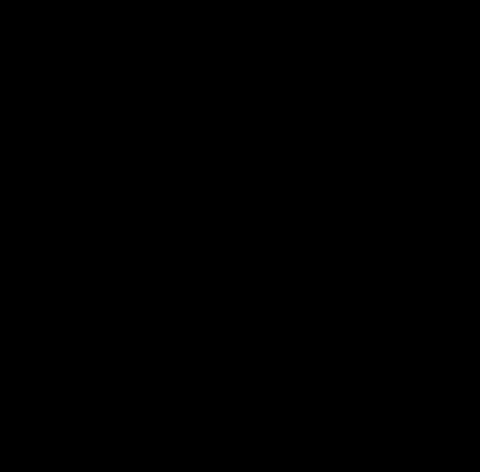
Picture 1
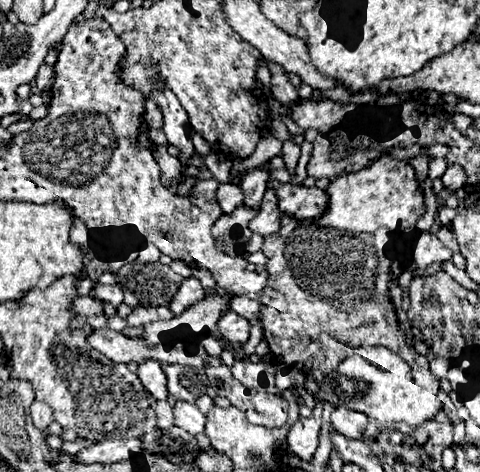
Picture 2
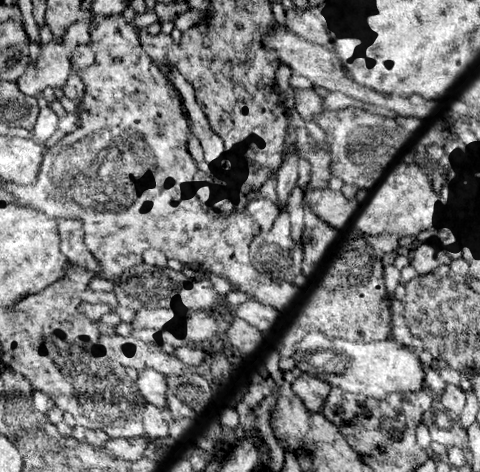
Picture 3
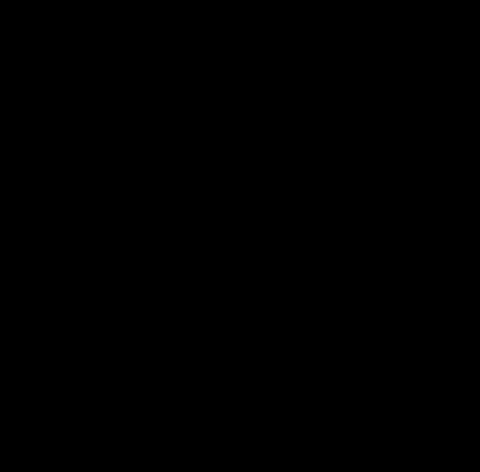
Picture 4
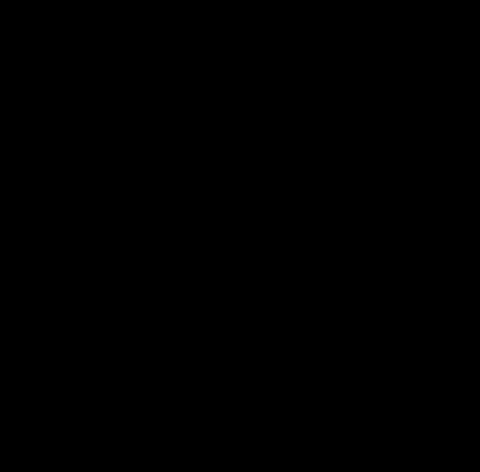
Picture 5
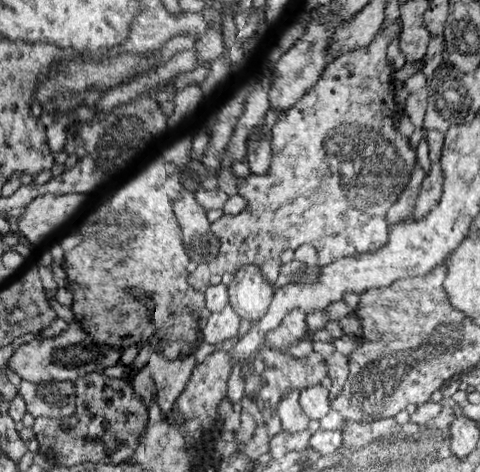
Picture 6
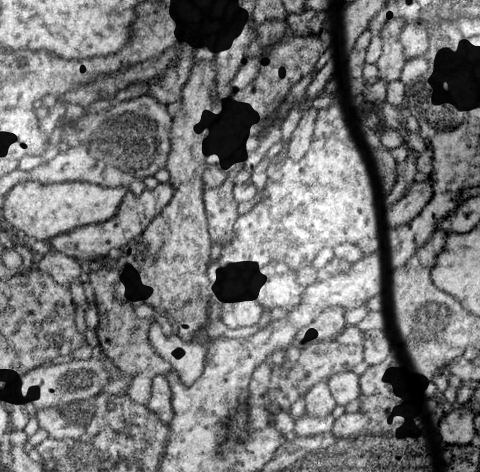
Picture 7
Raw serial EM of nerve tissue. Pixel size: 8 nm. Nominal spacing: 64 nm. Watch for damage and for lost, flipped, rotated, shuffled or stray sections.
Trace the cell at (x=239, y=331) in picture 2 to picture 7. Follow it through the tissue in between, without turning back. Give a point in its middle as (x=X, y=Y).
(x=236, y=315)

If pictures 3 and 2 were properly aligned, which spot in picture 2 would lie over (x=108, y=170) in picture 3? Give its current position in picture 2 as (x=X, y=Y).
(x=79, y=147)

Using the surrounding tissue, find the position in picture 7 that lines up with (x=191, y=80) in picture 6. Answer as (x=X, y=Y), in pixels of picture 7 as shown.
(x=199, y=74)

